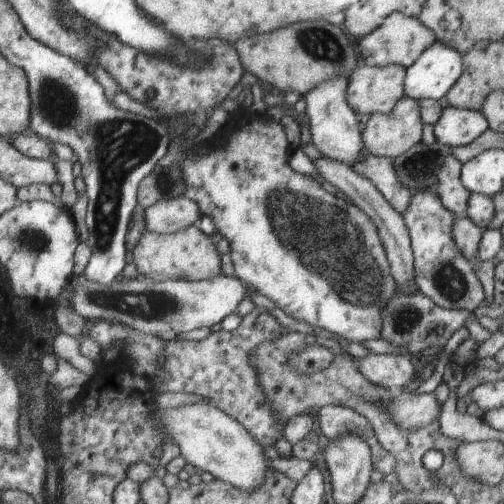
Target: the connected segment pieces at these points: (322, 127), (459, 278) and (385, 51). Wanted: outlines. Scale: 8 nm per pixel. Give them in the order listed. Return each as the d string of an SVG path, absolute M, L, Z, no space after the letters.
M349 74L333 78L331 82L324 82L315 87L303 98L307 104L306 113L310 123L310 134L316 149L326 158L355 166L355 160L367 158L367 154L357 128L356 114L354 110L351 110L350 103L347 102L349 78Z
M421 190L410 196L402 220L410 239L413 276L419 293L427 296L431 302L443 309L467 310L472 313L483 300L483 290L469 262L454 243L454 215L446 210L445 204L436 193Z
M391 14L390 17L383 22L379 29L375 29L372 33L359 40L359 57L363 58L363 62L368 66L401 66L407 69L414 65L417 59L431 46L437 37L429 27L423 26L418 18L406 16L405 14Z

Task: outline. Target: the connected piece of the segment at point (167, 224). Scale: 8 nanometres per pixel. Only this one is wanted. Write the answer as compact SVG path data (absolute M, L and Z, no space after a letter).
M183 195L161 200L145 210L145 214L146 231L159 233L186 230L198 224L203 217L203 212L199 212L199 206Z

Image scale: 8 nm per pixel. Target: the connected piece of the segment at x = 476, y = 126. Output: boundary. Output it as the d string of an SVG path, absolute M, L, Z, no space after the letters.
M443 108L439 120L433 125L436 142L457 147L470 145L489 129L485 116L479 111Z

